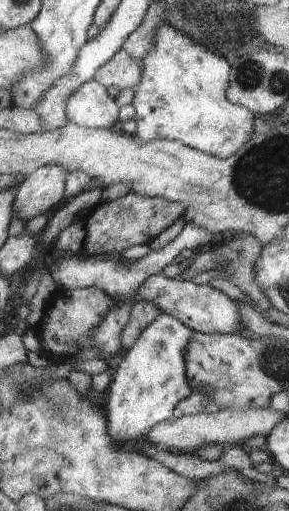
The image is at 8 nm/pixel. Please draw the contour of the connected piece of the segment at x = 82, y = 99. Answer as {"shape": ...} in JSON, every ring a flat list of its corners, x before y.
{"shape":[[95,79,77,90,68,103,70,121,88,128,111,130,119,127,120,105,107,88]]}

